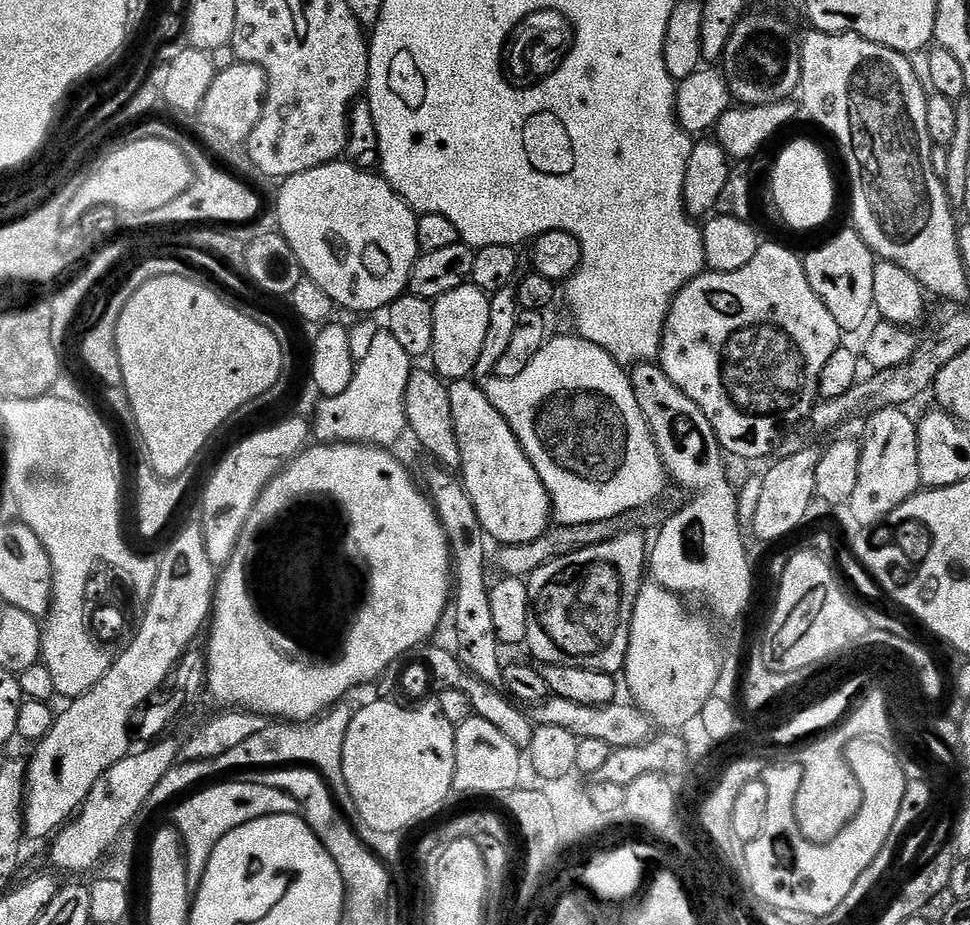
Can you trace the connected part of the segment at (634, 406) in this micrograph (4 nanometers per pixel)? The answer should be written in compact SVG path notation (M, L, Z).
M578 334L571 335L553 335L542 350L534 354L534 362L530 362L518 378L493 375L486 385L489 402L509 423L549 492L551 515L556 524L602 522L621 516L631 508L651 505L666 481L660 451L642 414L642 406L638 406L638 398L634 398L632 378L625 365L602 350L602 346L594 346L594 342L584 340Z

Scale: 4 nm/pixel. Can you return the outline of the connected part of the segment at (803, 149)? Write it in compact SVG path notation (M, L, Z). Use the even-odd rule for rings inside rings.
M796 140L781 150L772 168L772 200L781 218L800 232L820 228L831 218L836 208L836 184L832 181L832 168L818 145Z

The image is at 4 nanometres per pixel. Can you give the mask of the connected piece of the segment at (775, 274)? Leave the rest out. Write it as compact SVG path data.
M764 242L761 243L758 254L754 254L754 258L750 258L750 262L742 266L742 270L733 272L705 270L673 298L672 304L668 307L668 317L664 322L658 363L666 374L666 378L670 378L670 382L674 382L674 386L678 386L678 390L682 390L682 394L686 394L686 398L693 400L698 410L706 414L721 449L729 457L740 456L736 458L747 462L763 456L772 456L777 451L777 445L784 435L811 414L820 396L820 375L822 370L826 370L826 362L830 362L830 354L834 354L841 348L842 340L840 339L842 339L842 333L838 322L834 322L830 310L826 310L826 302L822 302L822 298L814 294L814 286L810 286L806 278L803 259L799 255L796 257L790 249L783 248L780 244Z

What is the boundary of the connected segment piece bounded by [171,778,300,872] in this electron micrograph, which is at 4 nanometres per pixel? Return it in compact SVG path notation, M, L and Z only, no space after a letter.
M259 779L236 780L233 784L216 783L220 782L209 783L185 795L171 809L171 823L179 832L180 841L184 844L184 857L187 859L192 856L192 872L200 872L200 868L206 870L216 843L226 838L226 834L238 830L238 826L267 816L294 816L300 811L298 802L294 802L290 794L274 786L262 786Z

